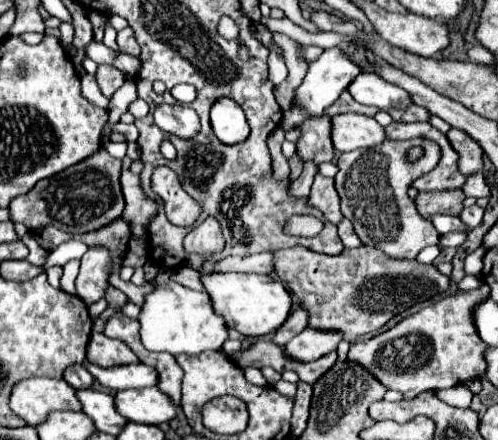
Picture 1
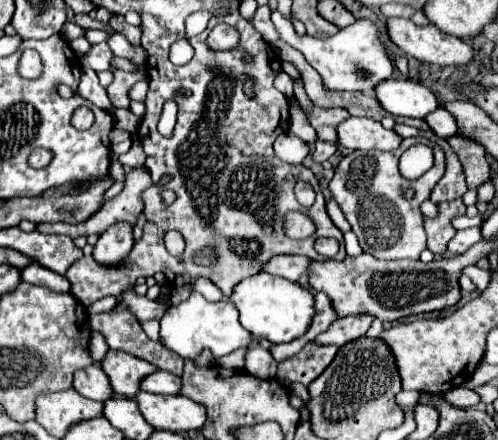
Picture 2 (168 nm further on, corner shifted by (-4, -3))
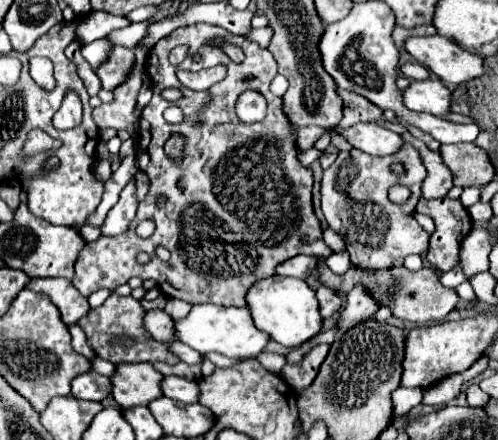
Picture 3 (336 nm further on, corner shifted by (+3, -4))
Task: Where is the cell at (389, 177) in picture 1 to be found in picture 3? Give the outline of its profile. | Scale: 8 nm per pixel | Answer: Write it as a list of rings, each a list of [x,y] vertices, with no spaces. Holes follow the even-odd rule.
[[[404,144],[396,154],[380,156],[380,158],[378,156],[368,156],[366,152],[352,148],[348,152],[340,152],[336,162],[328,170],[324,170],[322,188],[320,188],[320,192],[322,192],[322,212],[324,212],[324,218],[326,218],[328,226],[344,238],[352,266],[364,268],[364,270],[384,270],[384,268],[402,266],[402,262],[408,254],[426,252],[430,236],[412,218],[414,208],[420,200],[420,182],[422,180],[424,180],[424,164],[420,162],[420,156],[416,154],[416,150],[412,150],[412,146],[408,146],[408,144]],[[394,162],[404,164],[404,168],[406,168],[404,176],[394,176],[390,172],[390,164],[394,164]],[[396,184],[402,184],[402,186],[410,188],[410,198],[404,204],[394,204],[388,198],[388,190]]]

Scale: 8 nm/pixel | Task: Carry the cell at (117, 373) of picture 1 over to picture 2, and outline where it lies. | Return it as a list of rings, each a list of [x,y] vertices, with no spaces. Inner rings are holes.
[[[155,371],[151,375],[147,375],[141,381],[141,391],[149,391],[149,393],[159,393],[159,395],[175,395],[179,393],[179,385],[181,379],[167,373],[167,371]]]

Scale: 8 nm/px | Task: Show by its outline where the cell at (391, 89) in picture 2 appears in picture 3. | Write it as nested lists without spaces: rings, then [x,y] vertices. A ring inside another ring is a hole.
[[[438,78],[412,82],[410,88],[404,90],[404,104],[416,112],[444,116],[446,112],[450,112],[452,92]]]

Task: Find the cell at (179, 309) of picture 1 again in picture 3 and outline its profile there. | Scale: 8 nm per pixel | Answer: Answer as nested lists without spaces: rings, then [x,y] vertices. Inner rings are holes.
[[[218,304],[192,306],[192,312],[184,320],[176,322],[176,334],[184,344],[192,346],[200,354],[220,352],[228,358],[256,358],[260,352],[264,352],[270,340],[266,332],[254,326],[248,308],[226,308]]]

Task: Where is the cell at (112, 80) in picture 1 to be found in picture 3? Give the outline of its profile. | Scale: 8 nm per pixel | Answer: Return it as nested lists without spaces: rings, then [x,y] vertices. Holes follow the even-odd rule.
[[[136,64],[136,70],[132,70],[132,78],[120,86],[120,90],[114,92],[112,104],[102,104],[92,110],[92,120],[98,128],[114,128],[114,130],[128,130],[134,134],[138,128],[138,118],[134,114],[136,110],[136,98],[142,88],[140,78],[140,64]]]

